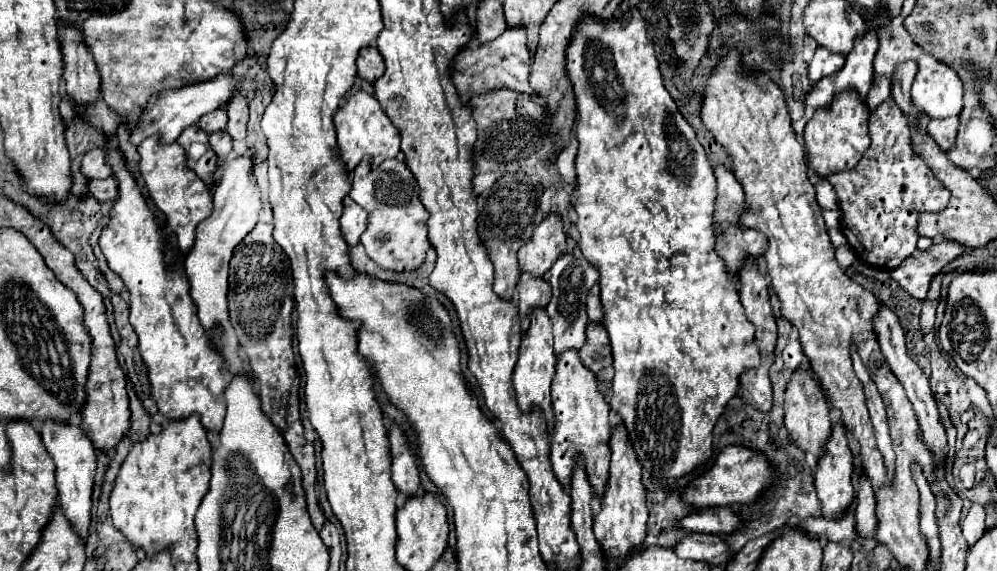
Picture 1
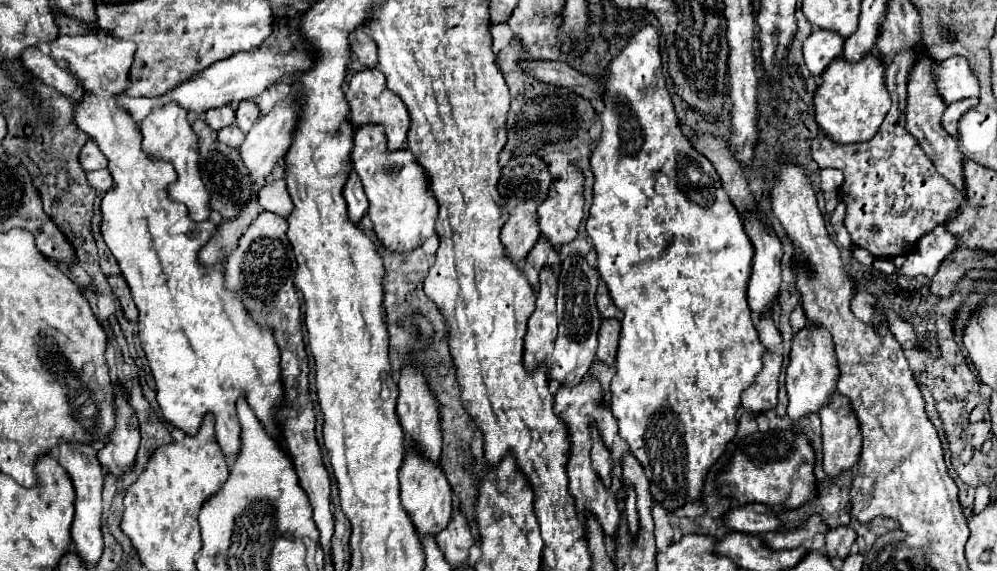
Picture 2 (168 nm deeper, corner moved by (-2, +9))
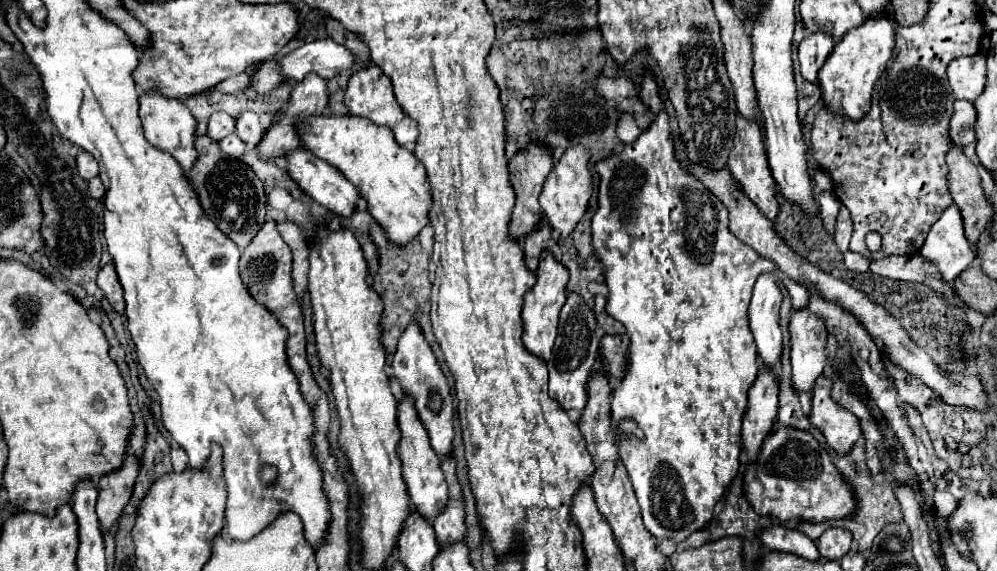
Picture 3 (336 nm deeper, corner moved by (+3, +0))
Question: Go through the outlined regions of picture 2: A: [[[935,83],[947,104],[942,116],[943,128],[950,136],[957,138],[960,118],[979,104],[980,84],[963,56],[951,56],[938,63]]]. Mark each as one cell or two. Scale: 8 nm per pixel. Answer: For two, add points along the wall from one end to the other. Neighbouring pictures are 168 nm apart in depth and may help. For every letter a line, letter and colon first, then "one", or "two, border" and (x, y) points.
A: two, border (977, 97), (961, 98), (947, 105)

